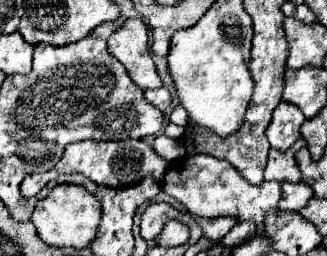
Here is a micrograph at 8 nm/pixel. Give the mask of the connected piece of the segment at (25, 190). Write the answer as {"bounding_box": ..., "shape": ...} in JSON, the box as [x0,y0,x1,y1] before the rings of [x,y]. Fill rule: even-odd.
{"bounding_box":[20,171,50,197],"shape":[[[44,171],[44,173],[32,173],[32,175],[26,175],[20,189],[22,189],[22,195],[24,197],[34,197],[46,183],[50,181],[50,171]]]}

